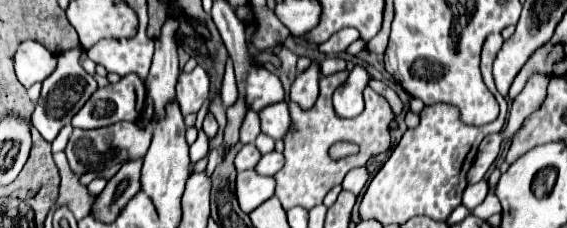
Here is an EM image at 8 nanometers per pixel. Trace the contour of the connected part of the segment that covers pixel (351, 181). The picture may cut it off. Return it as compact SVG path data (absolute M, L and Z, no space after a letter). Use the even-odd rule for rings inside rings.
M363 165L363 167L355 167L355 169L351 169L347 175L345 175L345 179L343 179L343 189L347 189L347 191L353 191L355 195L359 195L361 191L363 191L363 187L365 187L365 183L369 181L369 171L367 171L367 167Z

